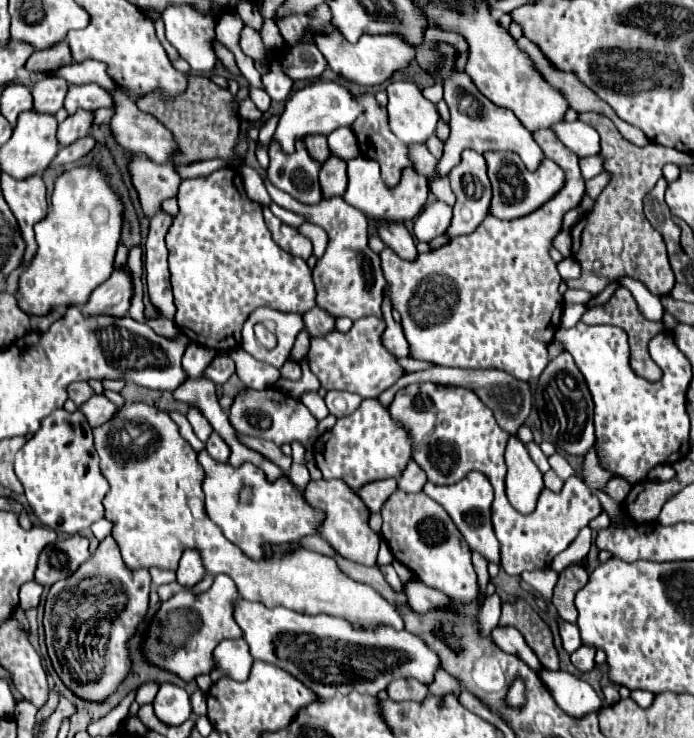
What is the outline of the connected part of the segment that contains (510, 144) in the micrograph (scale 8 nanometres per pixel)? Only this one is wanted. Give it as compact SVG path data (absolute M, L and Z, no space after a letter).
M436 42L436 50L440 54L440 62L438 62L438 80L444 84L444 100L450 108L450 136L446 140L444 146L444 156L438 160L434 174L446 176L458 162L460 162L460 154L466 148L472 148L476 152L486 152L486 150L512 150L518 152L522 162L526 164L528 170L536 170L536 166L540 164L540 160L544 158L542 150L538 148L538 144L534 142L532 134L518 122L518 118L512 114L512 110L508 108L498 108L496 104L492 104L486 96L482 96L478 92L478 88L474 86L472 78L468 78L466 72L458 72L456 70L456 48L452 46L444 46L444 42Z

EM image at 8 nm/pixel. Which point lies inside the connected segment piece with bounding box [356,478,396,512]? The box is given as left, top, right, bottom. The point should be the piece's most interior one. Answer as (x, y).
(373, 495)

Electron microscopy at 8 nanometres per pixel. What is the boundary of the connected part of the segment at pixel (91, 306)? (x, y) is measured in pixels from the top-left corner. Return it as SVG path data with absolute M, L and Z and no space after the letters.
M114 270L112 276L92 292L90 300L80 308L84 316L116 316L122 318L130 308L132 282L124 270Z

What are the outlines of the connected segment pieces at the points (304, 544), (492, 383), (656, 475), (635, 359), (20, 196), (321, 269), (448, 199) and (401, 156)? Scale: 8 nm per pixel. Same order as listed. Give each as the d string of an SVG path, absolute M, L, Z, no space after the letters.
M306 536L299 541L302 548L322 553L324 555L333 556L338 553L322 538L319 536Z
M432 366L432 368L420 370L420 372L406 372L404 378L400 378L400 382L396 382L396 386L390 386L388 390L384 390L384 394L378 396L378 402L382 402L382 406L388 406L392 402L394 394L400 388L406 388L408 384L414 384L414 382L452 384L452 386L464 386L464 388L472 390L492 410L496 422L508 434L514 434L514 428L520 428L524 424L524 410L532 408L530 386L526 382L522 382L522 380L516 380L514 376L510 376L510 374L502 372L502 370L464 370L464 368L440 368L440 366Z
M660 464L654 467L649 473L648 478L657 481L668 481L675 476L675 471L669 464Z
M618 288L618 290L614 292L614 296L610 298L608 304L590 308L590 310L582 316L582 320L584 320L586 324L612 324L612 326L624 328L626 334L628 334L628 338L630 338L630 366L632 370L634 370L638 376L646 378L646 380L658 380L658 378L662 376L662 370L652 362L652 358L650 358L650 354L648 354L648 342L650 342L656 334L660 334L660 332L664 330L664 324L662 324L662 322L646 320L646 318L640 314L640 310L638 310L638 306L636 306L636 300L632 298L632 294L630 294L628 290Z
M2 174L2 192L4 198L12 210L12 214L18 220L22 238L26 242L26 252L22 258L22 264L14 270L12 276L8 276L6 282L6 290L15 295L18 288L18 276L24 272L24 268L28 266L28 262L34 258L38 246L34 240L34 224L40 222L40 218L44 218L44 214L48 214L48 200L46 200L46 186L42 176L32 176L26 180L14 180L8 174Z
M268 177L265 178L265 186L272 202L278 206L292 210L294 214L300 214L306 222L322 226L328 234L328 246L322 258L318 258L314 268L314 286L316 286L316 306L332 314L334 318L348 316L350 320L360 320L366 316L382 318L380 306L384 296L384 274L380 268L380 256L374 254L368 248L368 222L360 210L348 206L340 196L322 200L314 206L300 204L286 192L280 192L274 188Z
M440 178L440 180L432 182L432 186L430 186L430 188L432 188L432 194L434 194L440 202L446 202L446 204L451 207L454 206L456 197L452 192L448 178Z
M356 94L354 96L356 102L360 102L360 106L364 108L364 112L360 114L360 118L356 118L356 122L352 124L352 132L356 134L358 140L358 148L360 154L366 158L372 158L380 164L380 172L384 178L384 184L388 184L388 188L398 186L400 182L400 172L408 166L412 166L412 158L410 158L410 150L404 142L400 142L388 128L388 114L386 108L380 106L374 98L374 94Z

